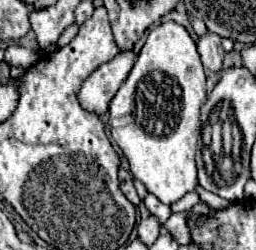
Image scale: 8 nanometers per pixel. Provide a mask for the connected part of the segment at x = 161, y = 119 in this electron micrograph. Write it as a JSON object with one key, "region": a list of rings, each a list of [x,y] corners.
{"region":[[[165,21],[153,27],[147,35],[145,45],[137,55],[137,61],[127,81],[119,87],[117,95],[111,99],[109,123],[111,123],[111,137],[127,157],[133,177],[139,179],[145,185],[145,189],[165,205],[179,201],[183,195],[195,191],[197,187],[195,151],[201,137],[199,109],[203,101],[205,101],[205,71],[199,53],[195,49],[195,41],[187,33],[187,29],[175,21]]]}

